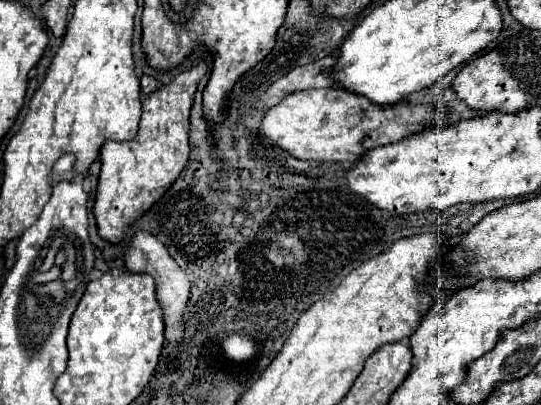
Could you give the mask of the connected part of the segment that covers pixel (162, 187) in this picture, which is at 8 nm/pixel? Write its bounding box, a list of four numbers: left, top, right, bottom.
[93,58,207,242]

